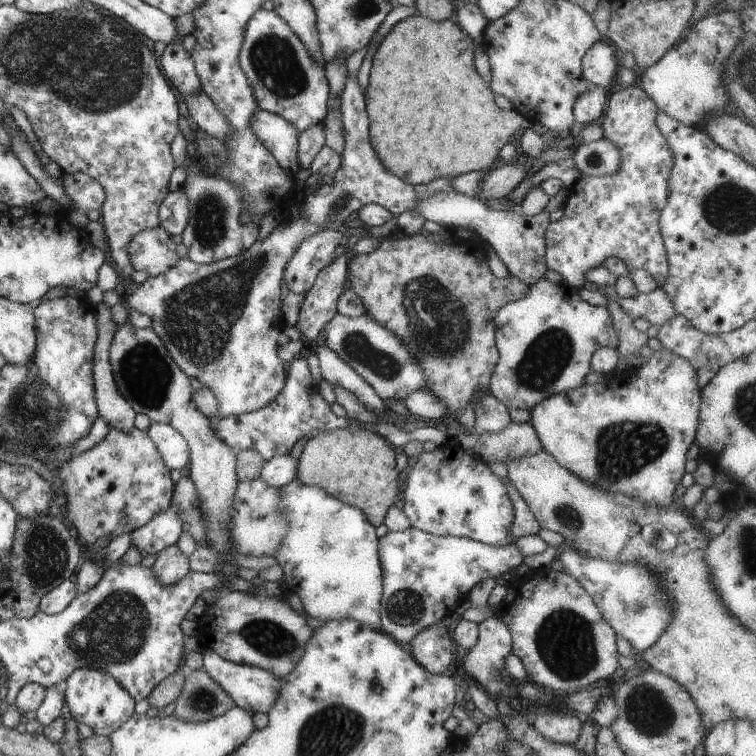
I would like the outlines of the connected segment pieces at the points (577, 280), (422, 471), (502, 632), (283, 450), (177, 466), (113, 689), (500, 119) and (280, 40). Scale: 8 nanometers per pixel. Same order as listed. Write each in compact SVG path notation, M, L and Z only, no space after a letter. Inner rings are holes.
M638 84L621 88L609 96L604 106L601 130L603 139L613 142L619 150L619 170L613 176L582 175L569 188L569 195L562 206L563 215L557 221L549 221L544 232L544 262L549 270L561 276L561 284L570 291L583 287L585 274L609 257L621 260L628 274L633 270L645 270L655 284L661 286L667 276L667 254L659 232L659 212L667 202L667 176L673 164L671 152L665 138L655 126L656 104L643 92Z
M443 443L431 452L422 451L403 482L404 489L400 493L402 511L411 527L435 536L467 537L491 546L505 546L514 541L509 532L514 510L507 496L507 488L485 462L477 460L476 456L471 456L457 444Z
M495 615L491 618L485 618L478 623L477 642L473 644L473 648L465 651L463 655L462 668L473 678L477 680L483 688L487 688L486 692L503 692L503 694L511 694L513 685L517 686L516 681L505 671L505 658L511 654L511 634L507 630L507 626L499 620Z
M299 357L291 362L281 392L269 404L253 412L222 417L215 424L214 432L221 442L227 444L227 448L231 448L233 454L249 448L267 461L273 456L287 454L293 444L311 430L326 431L356 425L346 416L335 416L329 407L330 404L319 395L318 384L313 382L306 358Z
M152 422L145 430L149 440L155 444L165 468L185 471L190 450L183 436L167 423Z
M75 668L61 685L64 704L75 722L83 722L95 735L108 737L133 714L134 700L109 674L91 668Z
M419 15L408 16L395 23L372 56L368 85L364 90L371 148L387 172L411 185L489 169L497 163L498 150L512 134L519 128L533 127L518 112L495 105L493 96L487 82L473 70L473 44L458 25L449 18L435 22Z
M260 8L247 20L245 32L243 32L243 42L238 52L238 63L249 81L258 109L281 116L285 122L289 122L295 128L297 136L303 130L307 130L309 126L322 124L326 114L327 98L329 98L325 68L319 62L313 62L309 58L303 42L295 36L295 32L289 28L281 16L277 16L275 11Z

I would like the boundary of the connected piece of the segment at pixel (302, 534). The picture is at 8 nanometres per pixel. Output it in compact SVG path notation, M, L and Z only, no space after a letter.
M297 477L289 484L278 488L275 512L287 524L281 544L275 552L276 564L283 571L280 578L286 586L286 594L297 594L304 614L321 622L333 619L351 619L380 630L380 600L382 576L379 556L377 556L377 537L375 527L369 524L365 513L359 508L331 498L319 486L305 486Z

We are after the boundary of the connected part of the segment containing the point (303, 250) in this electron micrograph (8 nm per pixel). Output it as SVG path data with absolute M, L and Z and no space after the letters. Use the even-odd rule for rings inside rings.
M321 230L305 238L289 256L282 274L289 292L303 295L311 288L315 273L334 261L335 247L343 242L348 231Z

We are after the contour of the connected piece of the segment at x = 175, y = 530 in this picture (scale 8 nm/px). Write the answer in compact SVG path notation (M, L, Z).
M169 503L165 510L153 516L147 524L129 533L131 546L135 546L141 556L155 555L164 548L175 544L181 534L181 518L175 504Z

